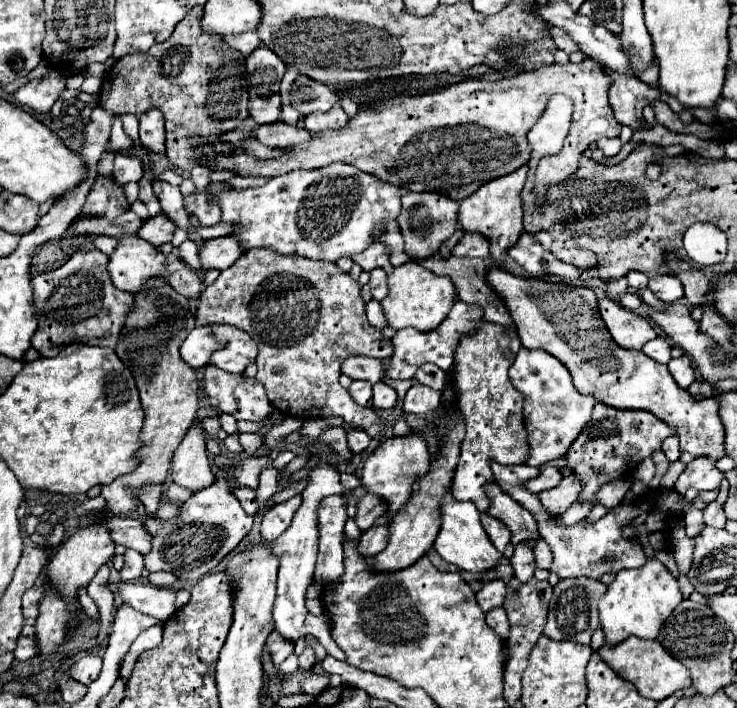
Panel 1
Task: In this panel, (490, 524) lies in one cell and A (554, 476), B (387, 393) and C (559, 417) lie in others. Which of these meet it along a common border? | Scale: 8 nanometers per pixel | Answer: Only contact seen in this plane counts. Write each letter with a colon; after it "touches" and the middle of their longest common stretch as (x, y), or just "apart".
A: apart
B: apart
C: apart

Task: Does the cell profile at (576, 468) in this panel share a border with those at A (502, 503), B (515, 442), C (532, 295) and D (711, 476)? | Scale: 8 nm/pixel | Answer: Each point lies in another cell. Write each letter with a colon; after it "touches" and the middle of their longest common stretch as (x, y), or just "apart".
A: apart
B: apart
C: touches (642, 410)
D: apart

